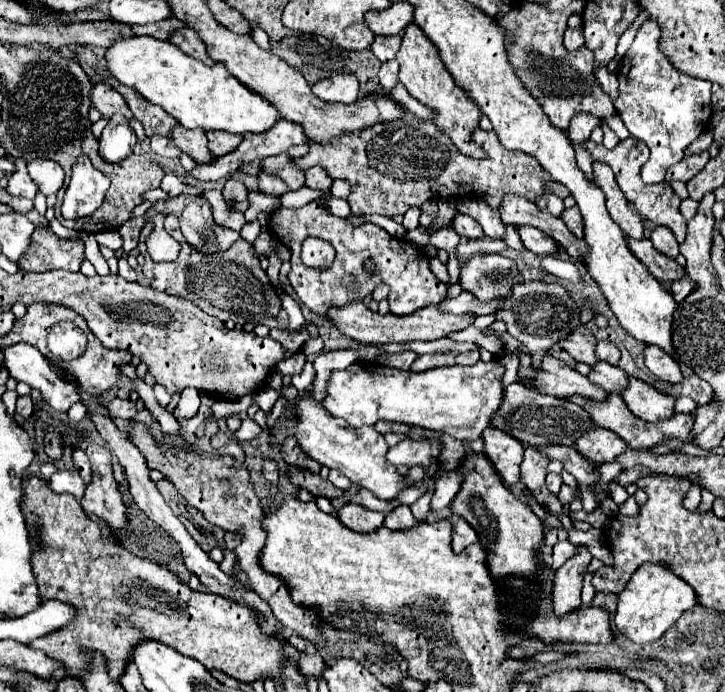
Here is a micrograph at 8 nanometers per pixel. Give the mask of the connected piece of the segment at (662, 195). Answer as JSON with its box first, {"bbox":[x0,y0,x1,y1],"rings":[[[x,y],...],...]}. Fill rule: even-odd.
{"bbox":[584,136,686,242],"rings":[[[634,136],[626,138],[624,142],[618,142],[614,150],[606,150],[602,144],[596,144],[592,140],[586,140],[584,142],[586,150],[592,154],[592,158],[596,162],[604,162],[608,164],[612,170],[614,170],[614,176],[616,176],[616,182],[618,186],[622,188],[626,200],[638,210],[640,216],[652,220],[654,224],[660,224],[660,226],[666,226],[674,232],[676,240],[678,242],[684,242],[684,234],[686,234],[686,220],[684,216],[680,214],[678,206],[680,206],[680,196],[672,190],[670,182],[660,182],[660,184],[644,184],[642,178],[640,178],[640,168],[644,166],[644,162],[648,160],[648,148],[646,144],[638,142]]]}

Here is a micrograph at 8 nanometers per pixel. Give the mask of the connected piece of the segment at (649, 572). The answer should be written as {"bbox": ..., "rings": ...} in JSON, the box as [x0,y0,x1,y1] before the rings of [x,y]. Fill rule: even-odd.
{"bbox":[614,564,696,642],"rings":[[[644,564],[632,574],[626,588],[618,594],[614,624],[616,630],[632,642],[652,642],[658,640],[672,624],[676,624],[676,620],[694,604],[696,594],[684,580],[680,580],[660,564]]]}

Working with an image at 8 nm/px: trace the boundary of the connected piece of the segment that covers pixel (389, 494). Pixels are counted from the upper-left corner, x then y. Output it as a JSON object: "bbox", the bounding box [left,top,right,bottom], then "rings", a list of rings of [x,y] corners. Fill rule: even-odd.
{"bbox":[292,398,406,500],"rings":[[[298,398],[292,404],[292,412],[298,420],[294,438],[298,440],[298,448],[312,460],[320,462],[326,468],[334,468],[342,472],[346,478],[350,478],[354,484],[360,484],[362,488],[368,488],[372,494],[376,494],[380,500],[392,500],[398,492],[402,492],[406,486],[404,476],[398,476],[396,468],[386,462],[388,444],[382,434],[378,434],[372,426],[364,428],[352,428],[340,418],[330,416],[320,402],[314,398]]]}

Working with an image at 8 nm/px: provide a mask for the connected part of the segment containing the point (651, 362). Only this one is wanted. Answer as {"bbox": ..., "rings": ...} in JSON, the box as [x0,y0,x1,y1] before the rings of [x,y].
{"bbox":[644,346,684,384],"rings":[[[646,346],[646,350],[644,350],[644,362],[646,362],[646,368],[656,378],[660,378],[664,382],[676,384],[676,382],[682,382],[682,378],[684,378],[678,362],[672,360],[666,352],[660,352],[658,346]]]}

